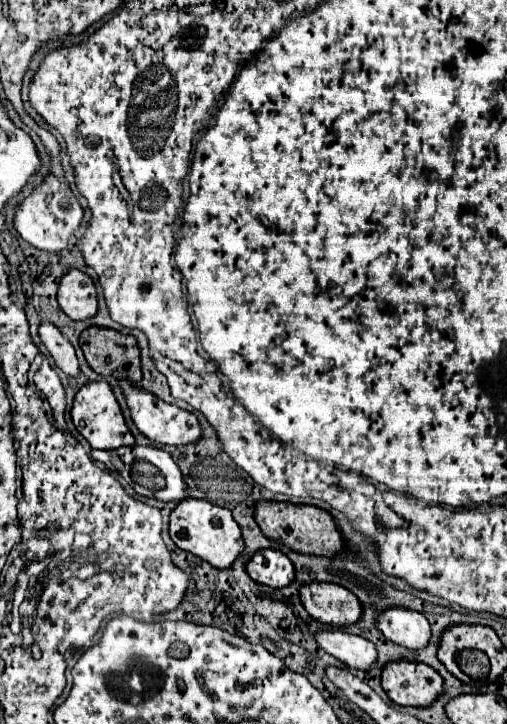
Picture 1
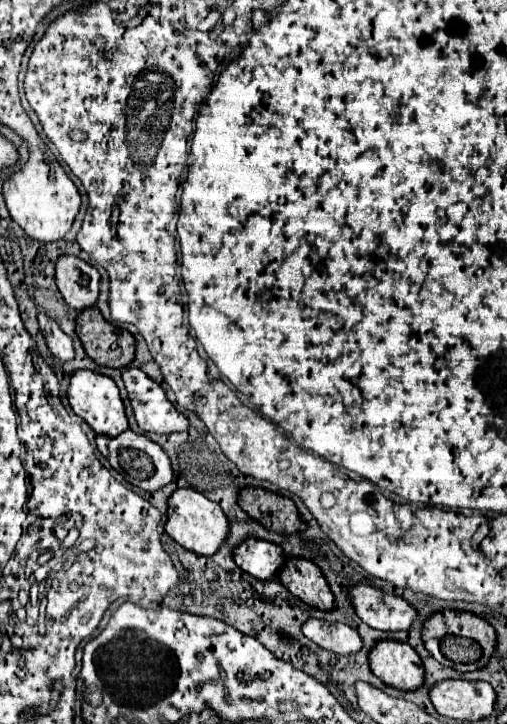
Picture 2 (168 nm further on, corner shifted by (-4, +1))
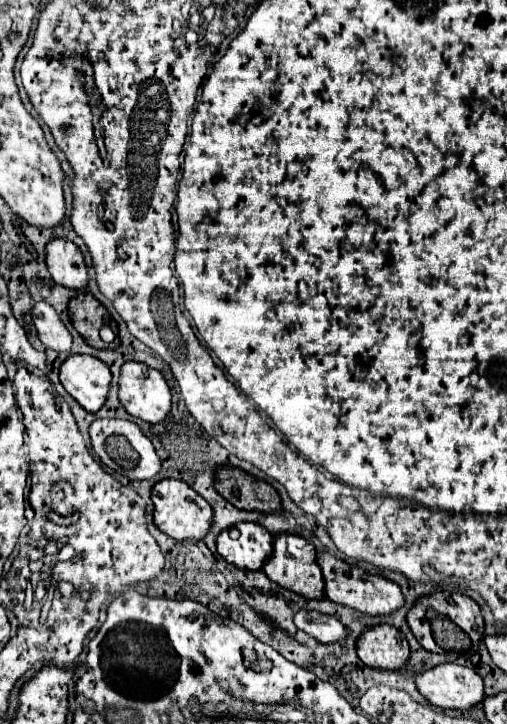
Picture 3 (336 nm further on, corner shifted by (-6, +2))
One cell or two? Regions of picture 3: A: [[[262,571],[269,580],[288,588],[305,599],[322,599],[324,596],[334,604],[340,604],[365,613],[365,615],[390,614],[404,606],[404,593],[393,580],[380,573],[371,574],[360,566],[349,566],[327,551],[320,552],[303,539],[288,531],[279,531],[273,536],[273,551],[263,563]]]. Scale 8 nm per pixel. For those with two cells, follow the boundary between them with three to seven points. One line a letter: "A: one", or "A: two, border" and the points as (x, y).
A: two, border (318, 553), (316, 563), (324, 579), (322, 590), (324, 595)

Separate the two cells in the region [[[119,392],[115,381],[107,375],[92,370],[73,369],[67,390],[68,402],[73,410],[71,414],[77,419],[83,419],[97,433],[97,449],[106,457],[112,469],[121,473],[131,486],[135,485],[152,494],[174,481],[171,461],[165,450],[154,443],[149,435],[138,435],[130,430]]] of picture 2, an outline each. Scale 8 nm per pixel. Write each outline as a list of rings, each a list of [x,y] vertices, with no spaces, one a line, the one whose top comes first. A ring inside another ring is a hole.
[[[73,369],[67,390],[68,402],[73,410],[71,414],[77,419],[83,419],[96,435],[117,438],[117,435],[130,430],[119,392],[115,381],[107,375],[92,370]]]
[[[132,430],[125,431],[124,434],[117,435],[117,438],[109,438],[105,435],[96,436],[96,445],[103,457],[111,464],[112,469],[121,473],[131,486],[139,487],[143,491],[154,493],[158,489],[165,487],[174,481],[174,474],[169,460],[160,445],[154,443],[149,435],[134,433]]]

